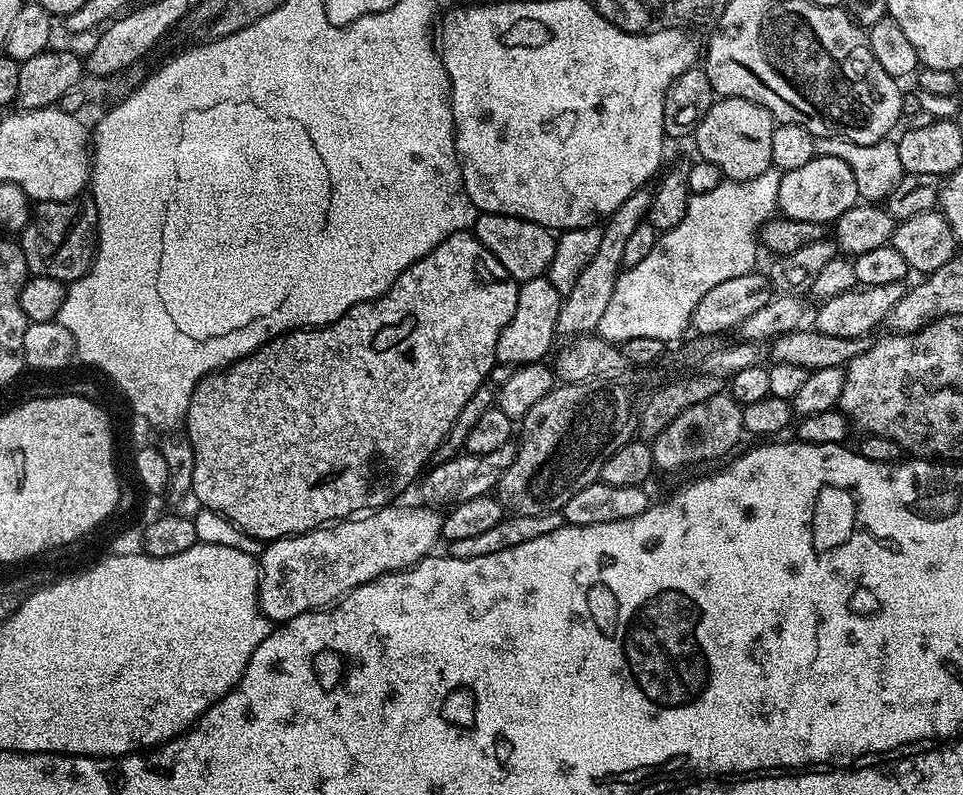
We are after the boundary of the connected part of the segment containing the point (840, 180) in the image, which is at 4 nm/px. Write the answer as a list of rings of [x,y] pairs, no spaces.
[[[816,156],[810,162],[806,162],[806,166],[798,166],[798,170],[790,170],[780,177],[779,211],[789,220],[805,220],[827,225],[829,222],[835,222],[859,200],[860,195],[854,174],[842,158]]]

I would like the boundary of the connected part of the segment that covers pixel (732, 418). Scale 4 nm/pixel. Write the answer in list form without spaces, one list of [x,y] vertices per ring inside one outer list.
[[[721,394],[690,406],[662,430],[652,445],[652,462],[657,469],[665,468],[672,472],[675,468],[688,468],[691,464],[704,464],[707,460],[716,460],[719,456],[727,457],[732,447],[745,435],[744,409],[731,394]]]

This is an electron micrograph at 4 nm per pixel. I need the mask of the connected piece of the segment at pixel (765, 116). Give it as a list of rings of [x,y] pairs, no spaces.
[[[725,96],[713,99],[710,110],[706,110],[702,122],[696,127],[694,141],[696,140],[696,148],[700,151],[699,159],[714,162],[723,179],[753,180],[772,167],[770,138],[775,129],[776,124],[770,110],[746,98]]]

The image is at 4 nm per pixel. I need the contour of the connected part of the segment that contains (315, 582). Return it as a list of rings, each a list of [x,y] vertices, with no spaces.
[[[432,506],[396,507],[377,508],[301,536],[271,541],[258,557],[261,612],[273,622],[293,620],[303,612],[337,603],[360,584],[377,580],[387,572],[405,571],[423,560],[436,543],[441,543],[441,513]]]

